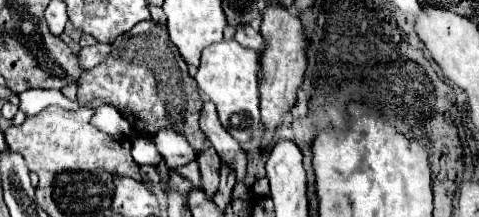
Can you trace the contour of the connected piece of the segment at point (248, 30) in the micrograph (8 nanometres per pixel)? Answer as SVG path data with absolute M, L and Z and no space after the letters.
M237 26L237 30L235 30L235 40L237 40L241 46L245 46L245 48L253 48L255 52L263 52L263 50L265 50L265 40L263 40L263 36L261 36L257 30L253 30L251 26Z

